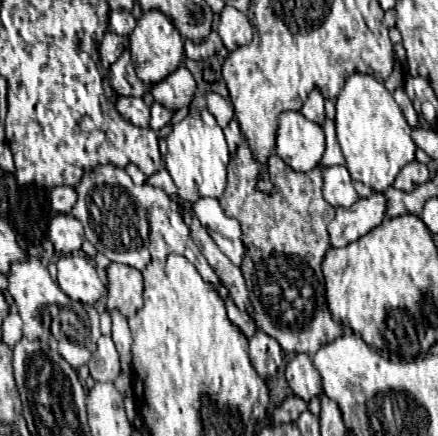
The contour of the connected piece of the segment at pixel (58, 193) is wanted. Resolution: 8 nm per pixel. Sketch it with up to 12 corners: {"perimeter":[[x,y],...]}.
{"perimeter":[[53,187],[51,209],[71,213],[77,203],[73,187]]}

